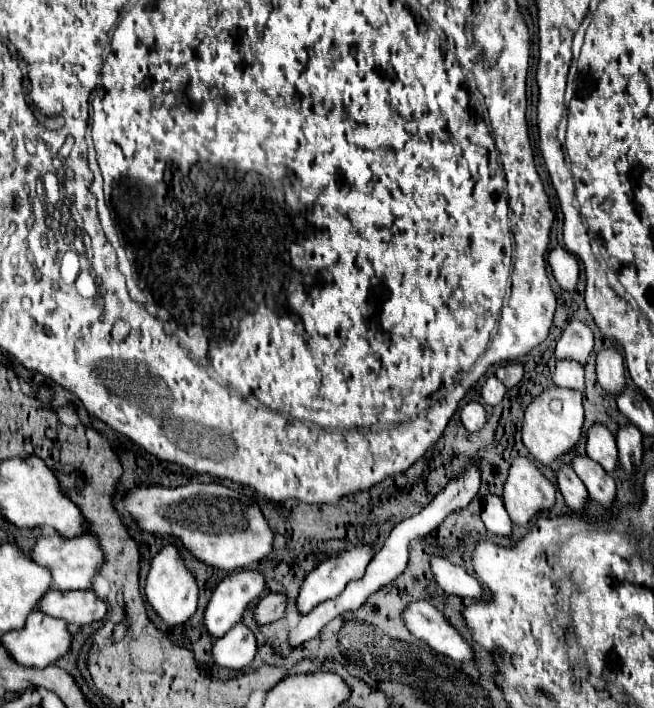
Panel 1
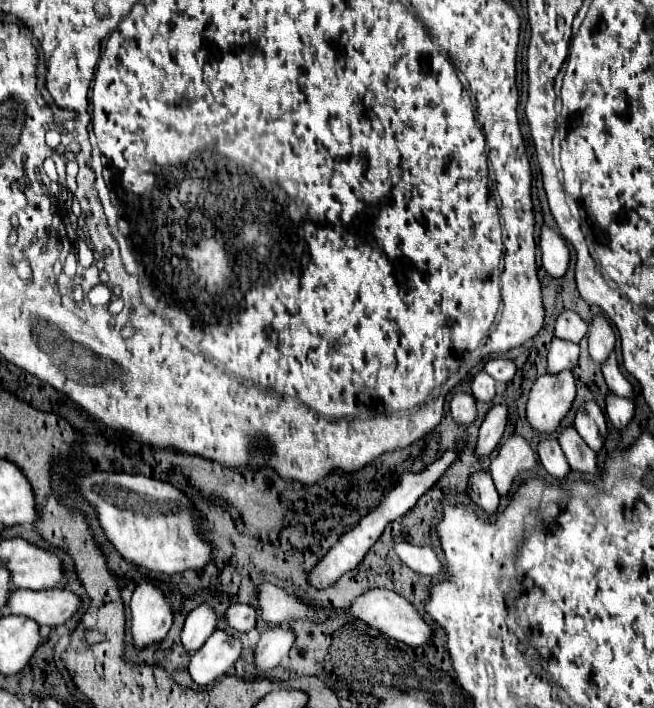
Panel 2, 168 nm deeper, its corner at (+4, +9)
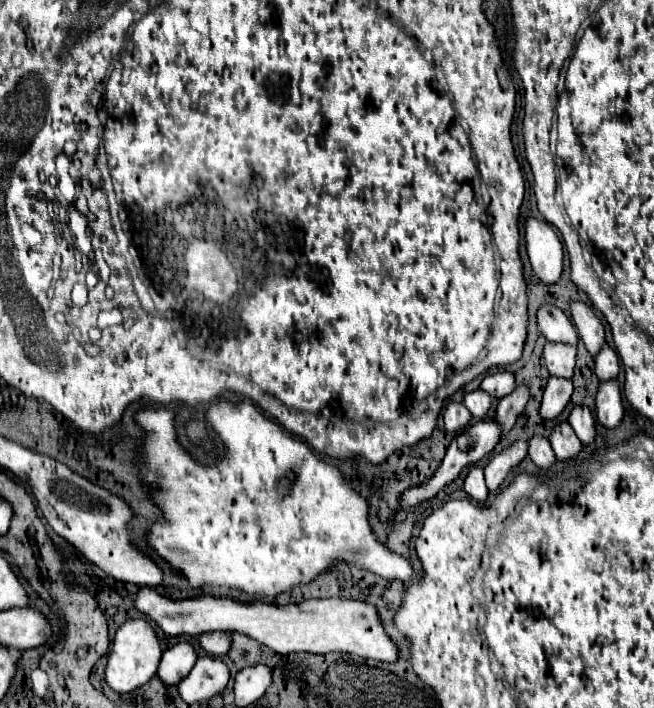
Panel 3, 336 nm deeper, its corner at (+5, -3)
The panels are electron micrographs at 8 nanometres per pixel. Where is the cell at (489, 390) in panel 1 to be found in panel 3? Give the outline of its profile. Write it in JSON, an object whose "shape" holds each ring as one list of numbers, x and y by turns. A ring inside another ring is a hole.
{"shape":[[478,388,478,390,468,392,468,394,464,396,464,404,466,404,466,408,472,412,472,416,474,416,474,418,482,420,482,418,486,416,486,412,490,410,492,396,490,396,490,394,486,394,486,392,482,392,482,390]]}

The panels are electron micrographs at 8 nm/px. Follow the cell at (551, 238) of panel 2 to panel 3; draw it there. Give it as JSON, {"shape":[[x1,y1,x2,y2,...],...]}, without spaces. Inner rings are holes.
{"shape":[[526,220,526,250,536,276,544,284,556,284,562,274,564,250,556,232,544,220]]}

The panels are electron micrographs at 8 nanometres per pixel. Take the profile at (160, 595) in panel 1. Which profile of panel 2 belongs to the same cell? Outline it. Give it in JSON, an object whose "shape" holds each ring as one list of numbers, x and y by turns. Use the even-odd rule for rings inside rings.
{"shape":[[141,584,131,596,131,636,137,650,145,650,153,644,165,640,171,624,173,612,169,608,169,598,163,596,151,584]]}

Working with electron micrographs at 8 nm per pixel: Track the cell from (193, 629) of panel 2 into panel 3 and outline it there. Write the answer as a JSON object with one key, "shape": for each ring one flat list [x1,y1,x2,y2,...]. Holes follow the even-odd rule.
{"shape":[[178,642,162,654,162,662,158,668,158,676,166,684,178,684,184,676,188,676,190,668,196,664,196,650,192,642]]}

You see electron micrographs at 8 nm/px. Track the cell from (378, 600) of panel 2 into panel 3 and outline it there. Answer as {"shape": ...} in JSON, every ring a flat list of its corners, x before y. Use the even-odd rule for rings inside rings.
{"shape":[[140,588,136,596,136,608,148,614,168,636,198,636,214,630,244,632,246,636,258,640,274,652,312,652,328,654,334,650,350,652,362,658,372,658,380,662,396,662,398,646,386,634,380,614,374,604,362,600,342,600,342,598,320,598,302,600,300,604,274,604,264,600,238,602,232,598,216,598,208,594,198,594,186,600,170,600,160,596,154,588]]}

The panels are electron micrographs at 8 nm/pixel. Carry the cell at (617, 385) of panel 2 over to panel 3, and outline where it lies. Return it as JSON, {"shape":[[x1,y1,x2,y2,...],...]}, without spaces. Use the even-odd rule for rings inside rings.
{"shape":[[604,344,604,348,600,350,600,354,596,356,596,376,598,380,612,380,618,376,618,354,608,346]]}

